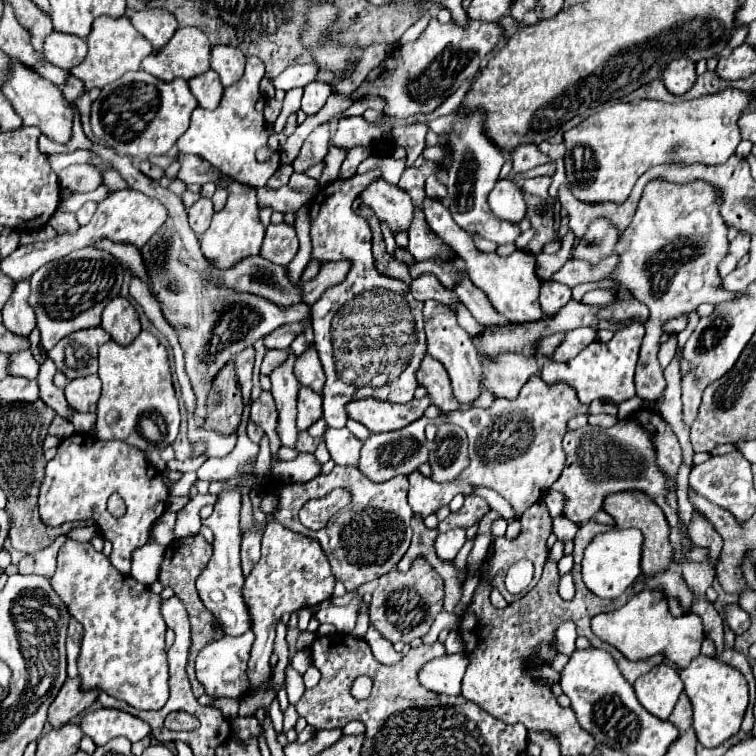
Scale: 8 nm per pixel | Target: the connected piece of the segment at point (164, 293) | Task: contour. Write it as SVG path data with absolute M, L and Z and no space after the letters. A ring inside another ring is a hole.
M75 108L73 138L69 138L69 142L65 142L65 146L57 146L57 142L51 142L51 138L45 138L45 134L41 134L39 150L43 154L69 154L69 152L75 152L77 148L93 150L99 158L105 158L105 162L109 162L109 166L121 174L121 178L127 182L129 188L157 198L169 210L167 222L141 248L141 254L145 258L145 266L151 276L151 292L157 294L159 300L163 302L165 318L175 328L179 328L177 334L179 334L179 344L185 352L185 368L191 378L191 386L197 394L195 418L201 424L205 420L205 398L207 398L207 392L211 390L211 382L213 382L213 376L217 374L217 370L221 370L221 366L225 366L225 362L229 362L235 354L239 354L247 346L253 346L259 338L267 336L275 328L279 328L283 324L291 324L291 322L301 322L303 318L307 318L311 306L295 304L289 308L281 308L281 306L275 306L273 302L253 296L253 294L237 294L237 292L231 292L225 288L217 288L213 284L205 284L201 280L201 274L207 268L205 256L201 254L197 236L193 234L193 230L187 224L187 210L183 206L183 200L177 194L173 194L171 190L167 190L165 186L161 186L157 180L151 180L149 176L139 172L137 166L133 166L129 156L117 156L111 148L93 144L83 134L81 122L79 122L79 112Z

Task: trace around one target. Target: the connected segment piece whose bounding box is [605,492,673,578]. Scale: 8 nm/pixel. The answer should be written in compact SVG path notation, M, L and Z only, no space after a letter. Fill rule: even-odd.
M617 492L605 498L605 512L613 516L617 528L639 528L643 532L643 556L641 556L641 570L645 576L655 576L661 570L667 570L673 564L673 544L669 542L671 526L667 524L665 514L661 508L641 492Z

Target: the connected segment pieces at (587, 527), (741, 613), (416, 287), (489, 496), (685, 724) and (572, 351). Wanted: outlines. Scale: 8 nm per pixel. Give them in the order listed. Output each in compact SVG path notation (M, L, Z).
M593 520L581 524L577 536L575 536L575 550L573 550L573 558L575 558L575 568L573 570L579 570L577 566L581 564L581 554L585 550L585 546L597 536L597 534L603 534L603 532L609 532L613 530L613 526L605 526L605 524L597 524Z
M725 604L723 606L723 618L725 618L725 622L729 624L729 628L737 636L741 636L743 632L747 632L749 626L751 626L751 616L739 604Z
M423 274L421 278L415 278L411 282L411 294L415 300L437 300L451 308L457 302L457 296L451 290L445 290L445 286L441 286L441 282L433 278L433 274Z
M489 490L489 492L475 492L475 494L479 494L481 498L485 498L487 502L489 502L489 506L491 506L491 510L495 510L495 512L499 512L501 516L505 516L505 518L515 518L515 512L509 508L509 504L495 492L495 490Z
M683 692L683 694L679 696L679 702L677 702L675 710L673 710L671 716L669 716L669 722L673 722L673 724L679 728L679 732L685 732L685 730L691 726L691 720L693 720L691 702L689 702L687 694Z
M585 326L585 328L575 328L571 332L565 334L563 344L555 350L553 358L555 360L569 360L575 358L587 344L597 340L597 328L593 326Z

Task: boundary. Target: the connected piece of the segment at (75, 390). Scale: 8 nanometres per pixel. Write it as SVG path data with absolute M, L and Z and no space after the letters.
M83 376L69 380L65 386L65 398L77 412L95 412L101 392L99 376Z

